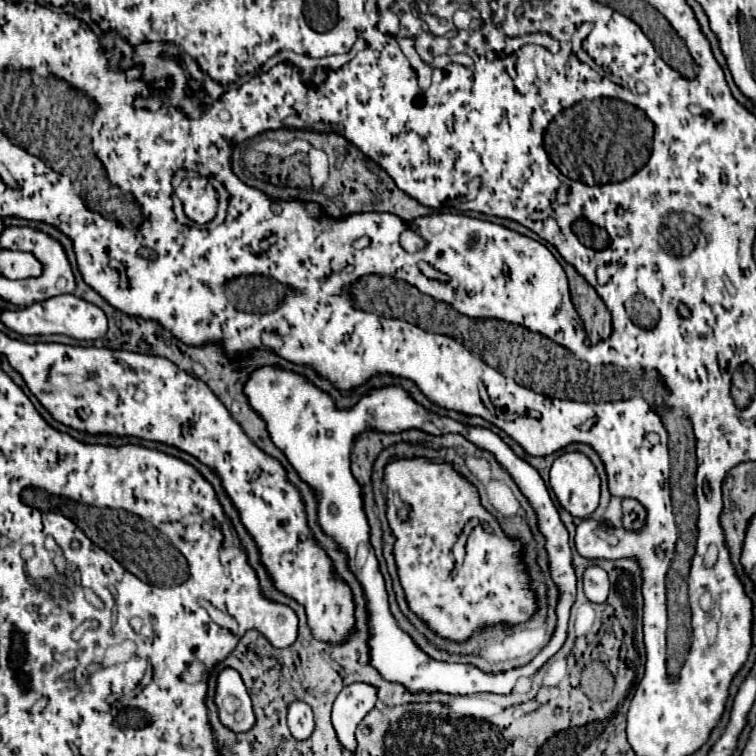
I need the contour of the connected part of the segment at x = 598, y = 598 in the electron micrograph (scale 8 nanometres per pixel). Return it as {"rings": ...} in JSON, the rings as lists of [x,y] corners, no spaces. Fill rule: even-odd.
{"rings":[[[589,566],[583,572],[583,592],[591,602],[605,602],[609,594],[609,578],[607,572],[599,566]]]}

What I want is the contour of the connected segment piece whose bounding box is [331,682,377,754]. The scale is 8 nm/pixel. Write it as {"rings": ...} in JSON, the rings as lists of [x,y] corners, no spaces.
{"rings":[[[353,682],[341,690],[333,704],[333,726],[345,752],[355,752],[355,728],[377,704],[377,688],[365,682]]]}

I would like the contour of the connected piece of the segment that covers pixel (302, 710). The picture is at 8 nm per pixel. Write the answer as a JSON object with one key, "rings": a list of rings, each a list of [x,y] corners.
{"rings":[[[293,702],[289,706],[289,730],[295,740],[307,740],[313,734],[313,712],[303,702]]]}

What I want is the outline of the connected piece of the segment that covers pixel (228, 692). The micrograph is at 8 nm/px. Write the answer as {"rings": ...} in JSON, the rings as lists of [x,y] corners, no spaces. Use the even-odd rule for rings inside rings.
{"rings":[[[223,668],[217,676],[215,704],[219,720],[233,732],[247,732],[255,724],[251,698],[241,676],[233,668]]]}

